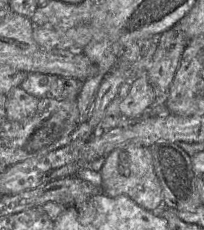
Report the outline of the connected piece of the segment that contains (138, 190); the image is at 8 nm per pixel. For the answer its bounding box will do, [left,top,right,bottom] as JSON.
[99,144,162,211]

